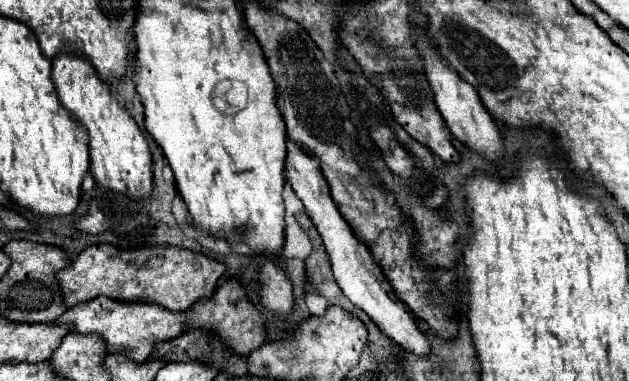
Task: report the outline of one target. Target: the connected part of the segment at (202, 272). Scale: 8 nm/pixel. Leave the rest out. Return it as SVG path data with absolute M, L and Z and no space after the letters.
M99 244L85 248L67 270L61 270L57 274L57 278L63 284L61 288L67 308L103 294L121 302L151 302L171 312L185 312L197 300L213 294L213 288L217 288L217 280L225 274L225 270L225 264L207 258L205 254L191 252L187 248L151 246L137 250L121 250L111 244Z

